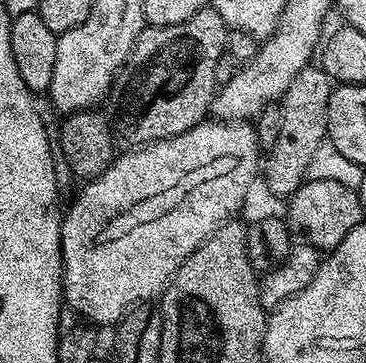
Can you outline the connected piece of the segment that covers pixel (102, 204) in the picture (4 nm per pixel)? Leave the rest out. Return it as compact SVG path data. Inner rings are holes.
M204 121L197 124L180 135L174 135L168 139L162 139L156 143L149 143L145 147L137 147L128 150L111 160L109 169L101 173L96 179L82 184L83 192L71 203L71 208L66 208L61 219L61 253L63 254L63 297L68 308L72 307L79 315L84 315L91 323L118 324L125 318L128 311L138 307L140 303L146 303L162 296L163 291L171 282L175 271L185 262L194 251L212 233L225 222L232 218L231 215L243 203L251 182L257 179L257 172L261 167L261 150L258 145L256 128L250 122L225 123L222 121Z

